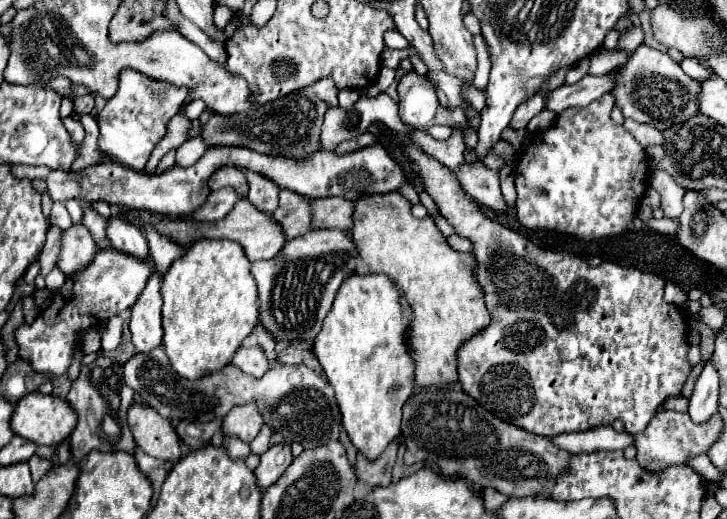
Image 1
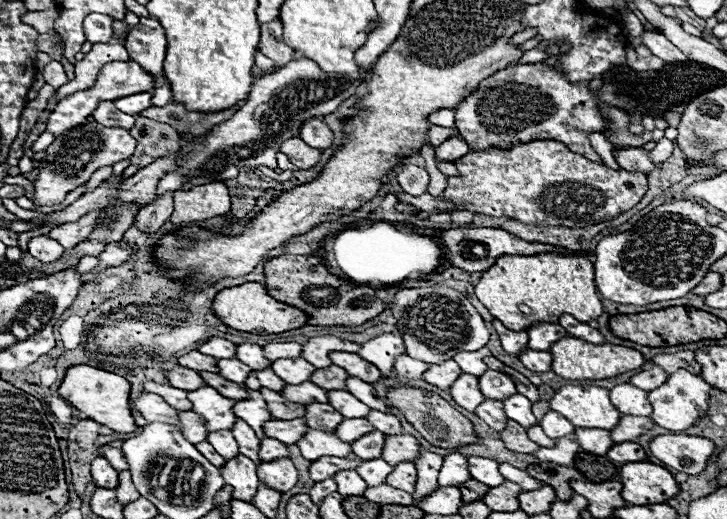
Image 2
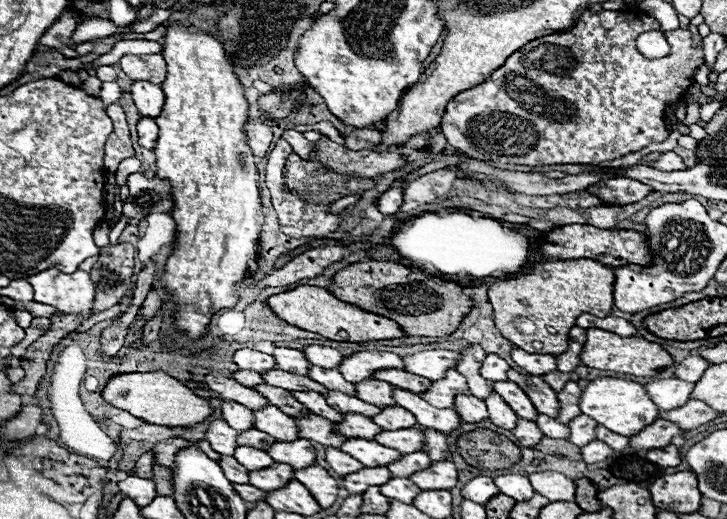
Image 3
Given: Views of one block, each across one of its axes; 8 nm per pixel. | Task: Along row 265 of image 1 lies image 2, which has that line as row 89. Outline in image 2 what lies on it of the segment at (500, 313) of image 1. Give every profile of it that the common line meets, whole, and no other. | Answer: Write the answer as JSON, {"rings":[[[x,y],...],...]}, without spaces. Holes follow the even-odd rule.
{"rings":[[[542,62],[514,64],[482,80],[480,86],[456,106],[456,128],[472,150],[484,150],[490,146],[506,148],[514,142],[530,140],[558,140],[572,152],[600,162],[600,156],[588,144],[588,134],[606,130],[596,100],[624,110],[630,116],[630,132],[642,134],[642,114],[632,110],[632,98],[620,94],[616,84],[604,84],[598,90],[598,96],[592,98],[588,82],[568,82],[560,72]]]}

